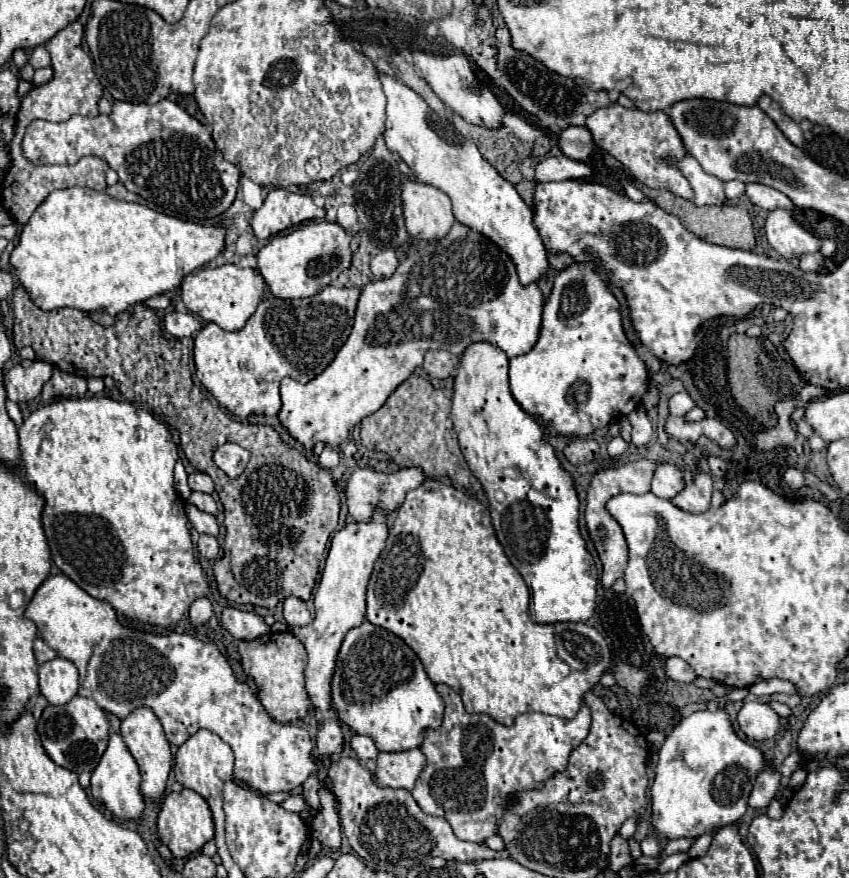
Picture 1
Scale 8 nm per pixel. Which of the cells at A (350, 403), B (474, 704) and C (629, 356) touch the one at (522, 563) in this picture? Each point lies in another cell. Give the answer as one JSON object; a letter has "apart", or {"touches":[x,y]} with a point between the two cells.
{"A":{"touches":[486,342]},"B":{"touches":[523,578]},"C":{"touches":[513,395]}}

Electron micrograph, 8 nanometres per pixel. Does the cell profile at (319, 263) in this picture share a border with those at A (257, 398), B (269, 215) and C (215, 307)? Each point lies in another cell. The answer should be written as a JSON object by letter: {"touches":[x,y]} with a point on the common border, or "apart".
{"A":{"touches":[297,298]},"B":{"touches":[295,226]},"C":{"touches":[261,278]}}

